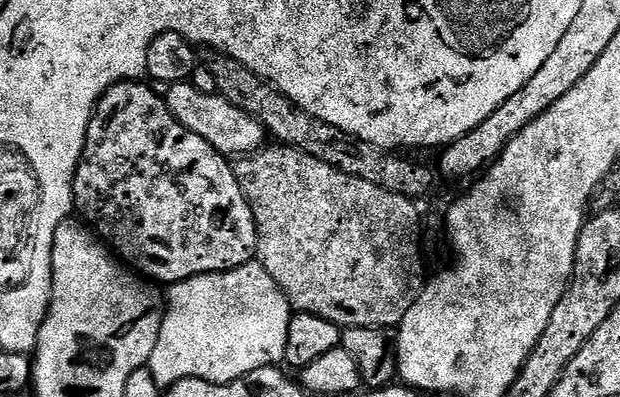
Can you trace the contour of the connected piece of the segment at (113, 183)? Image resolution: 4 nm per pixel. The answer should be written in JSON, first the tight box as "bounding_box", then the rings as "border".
{"bounding_box":[75,80,259,283],"border":[[[143,80],[118,82],[116,86],[110,86],[101,96],[98,104],[95,105],[95,115],[91,117],[91,123],[87,129],[85,148],[75,173],[75,210],[81,215],[82,221],[128,267],[134,268],[140,275],[146,276],[156,283],[184,282],[193,276],[224,274],[226,270],[241,268],[246,262],[252,261],[256,257],[259,237],[253,220],[253,212],[241,192],[241,184],[237,184],[237,176],[232,163],[205,140],[201,140],[201,136],[189,132],[189,128],[182,126],[173,116],[173,112],[169,112],[166,97],[160,91],[158,94],[157,91],[150,90],[150,88],[155,89]]]}

